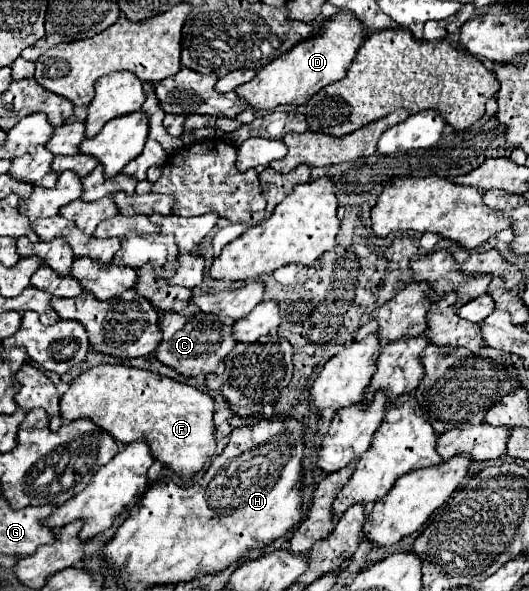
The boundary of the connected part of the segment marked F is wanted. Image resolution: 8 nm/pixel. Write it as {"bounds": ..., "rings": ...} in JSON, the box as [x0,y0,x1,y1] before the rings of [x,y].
{"bounds":[61,363,215,479],"rings":[[[111,363],[91,367],[75,377],[67,393],[61,397],[61,415],[65,421],[89,417],[123,445],[147,439],[153,457],[185,479],[201,471],[215,455],[213,411],[213,397],[193,385],[147,369]]]}

